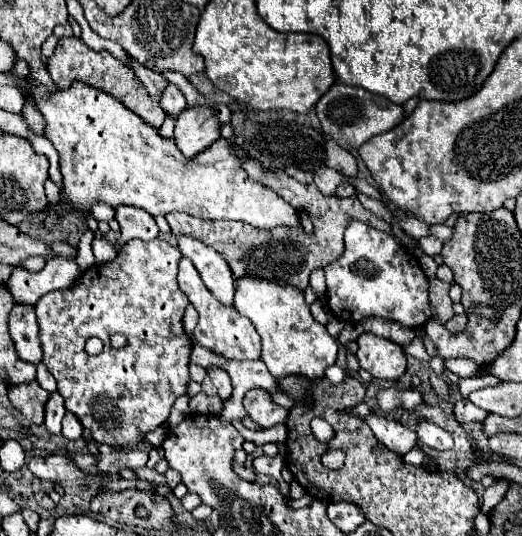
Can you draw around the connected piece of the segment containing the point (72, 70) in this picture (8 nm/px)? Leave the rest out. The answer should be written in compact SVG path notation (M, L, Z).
M61 37L59 39L59 45L57 45L55 53L47 61L47 71L49 71L51 79L55 81L55 85L59 89L71 87L73 81L83 81L85 85L95 87L95 89L99 89L99 91L115 97L129 111L133 111L135 115L139 115L147 125L151 125L155 129L159 129L161 123L165 121L165 113L161 111L159 103L149 97L149 93L145 91L145 87L141 85L141 81L135 77L135 73L131 69L127 69L121 61L117 61L109 51L99 51L97 53L97 51L89 49L77 37Z

